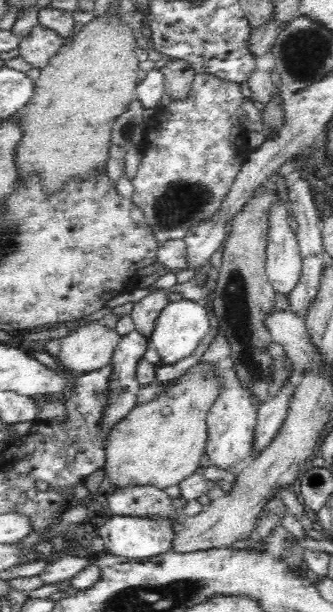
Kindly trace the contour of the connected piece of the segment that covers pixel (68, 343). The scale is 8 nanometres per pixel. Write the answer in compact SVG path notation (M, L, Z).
M90 321L67 333L55 350L67 370L82 375L109 364L120 338L115 328L100 321Z

